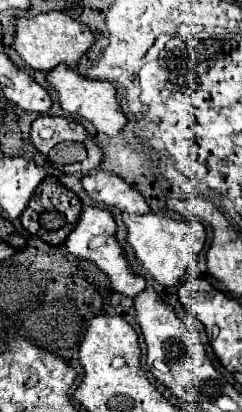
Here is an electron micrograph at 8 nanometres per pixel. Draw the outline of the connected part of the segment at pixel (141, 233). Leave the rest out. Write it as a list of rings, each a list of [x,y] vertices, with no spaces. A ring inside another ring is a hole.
[[[146,213],[146,215],[122,215],[128,227],[128,241],[136,253],[136,259],[142,267],[164,287],[172,287],[178,279],[186,273],[188,265],[196,261],[204,243],[206,243],[206,229],[200,221],[176,221],[160,213]]]

